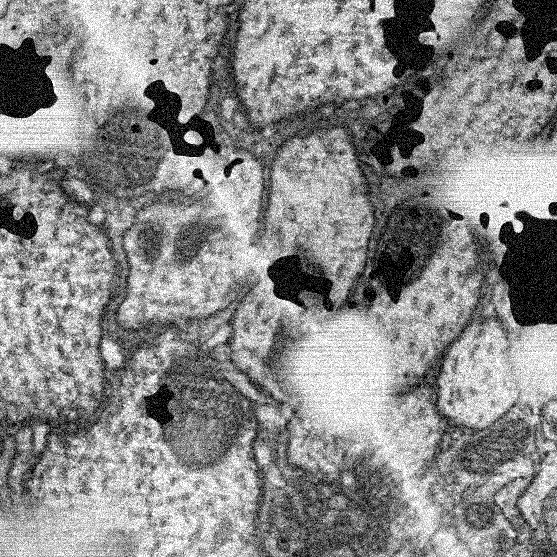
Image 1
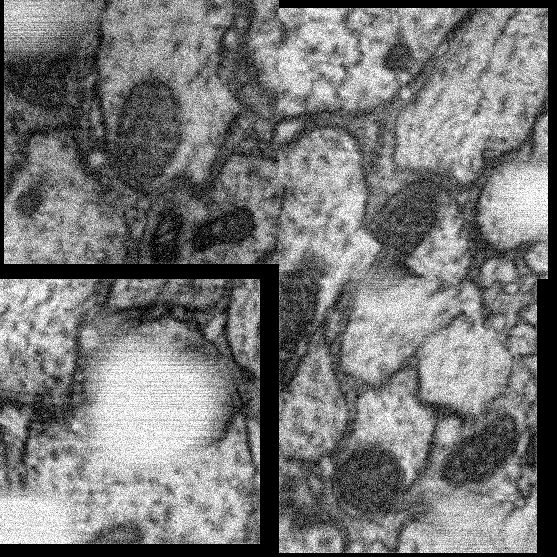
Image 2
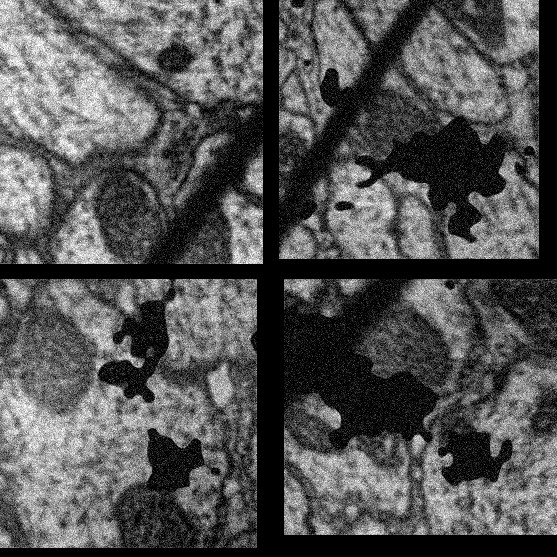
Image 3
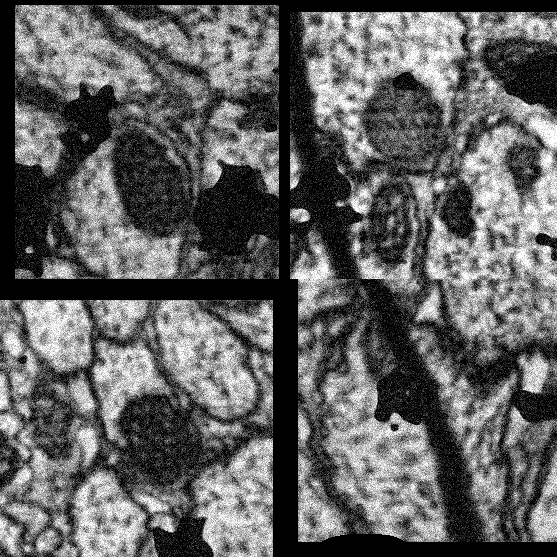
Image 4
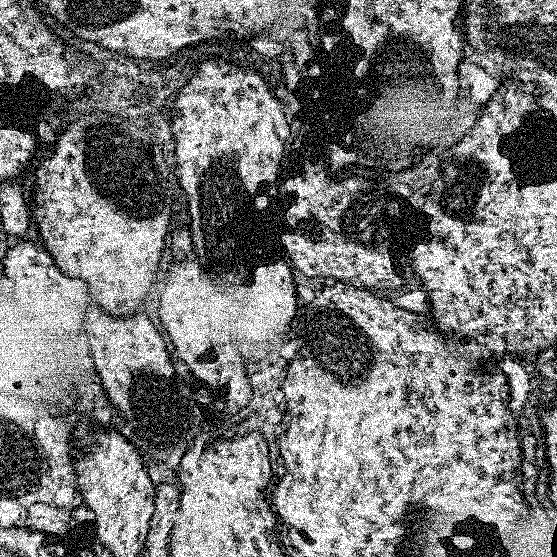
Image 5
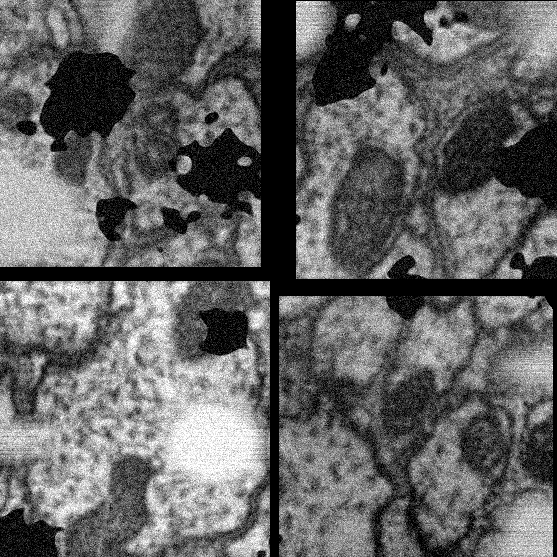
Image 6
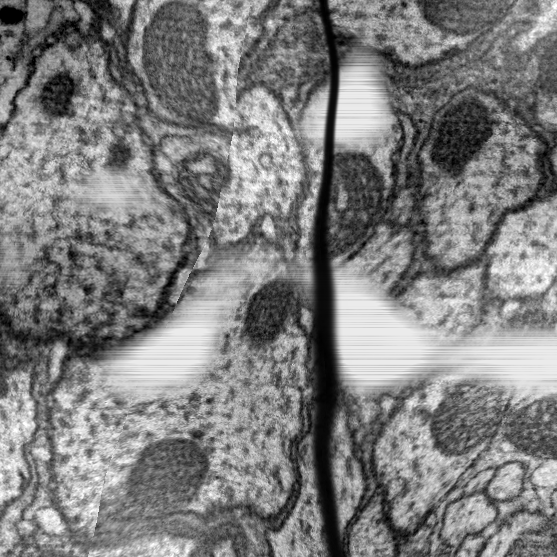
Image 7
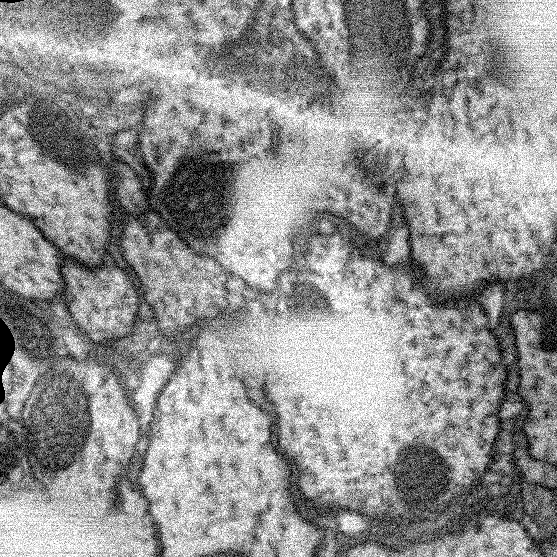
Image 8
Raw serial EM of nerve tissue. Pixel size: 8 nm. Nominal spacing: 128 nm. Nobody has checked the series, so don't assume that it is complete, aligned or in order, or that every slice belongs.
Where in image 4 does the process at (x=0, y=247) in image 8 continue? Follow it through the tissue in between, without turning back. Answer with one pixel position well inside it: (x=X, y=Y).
(x=58, y=325)

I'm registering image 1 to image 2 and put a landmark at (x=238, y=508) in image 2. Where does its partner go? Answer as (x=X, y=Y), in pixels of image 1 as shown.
(x=241, y=515)

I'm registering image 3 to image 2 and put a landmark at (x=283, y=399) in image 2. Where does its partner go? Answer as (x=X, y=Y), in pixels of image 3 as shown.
(x=491, y=81)

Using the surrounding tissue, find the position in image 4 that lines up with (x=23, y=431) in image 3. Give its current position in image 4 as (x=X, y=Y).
(x=356, y=419)

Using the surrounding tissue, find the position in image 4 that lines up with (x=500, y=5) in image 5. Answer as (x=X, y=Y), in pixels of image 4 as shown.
(x=489, y=25)

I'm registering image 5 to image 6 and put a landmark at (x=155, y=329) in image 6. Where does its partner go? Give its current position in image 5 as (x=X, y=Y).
(x=382, y=338)

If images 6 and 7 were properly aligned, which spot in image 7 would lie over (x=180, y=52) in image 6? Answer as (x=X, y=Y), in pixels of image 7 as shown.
(x=199, y=102)

